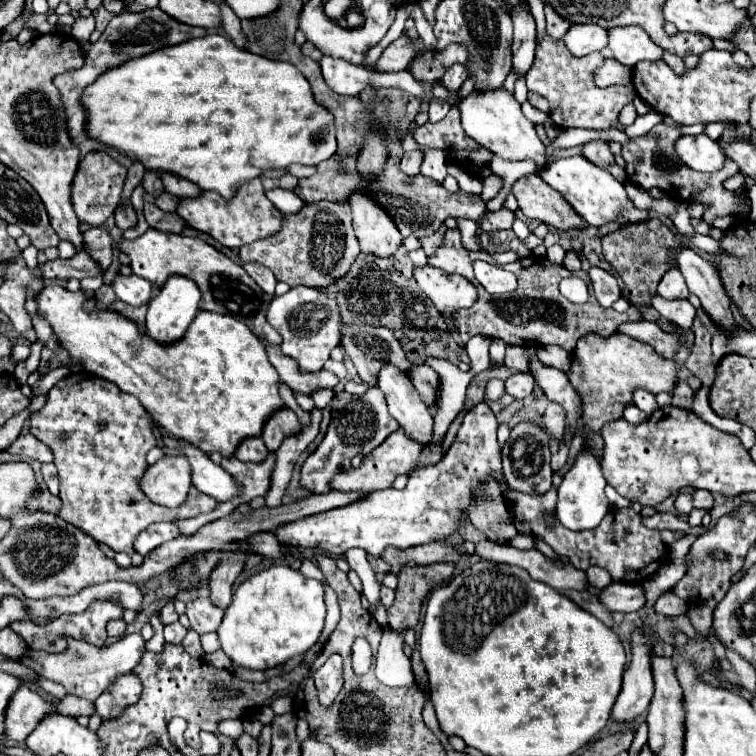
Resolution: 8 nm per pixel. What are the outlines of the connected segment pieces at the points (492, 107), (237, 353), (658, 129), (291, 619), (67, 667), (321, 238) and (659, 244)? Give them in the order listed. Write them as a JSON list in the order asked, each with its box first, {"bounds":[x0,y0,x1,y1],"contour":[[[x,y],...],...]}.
[{"bounds":[432,83,548,173],"contour":[[[434,83],[432,93],[434,93],[434,97],[446,99],[452,105],[456,105],[462,113],[462,127],[464,127],[466,135],[472,137],[482,147],[486,147],[488,151],[492,151],[494,155],[508,159],[508,161],[530,159],[536,163],[536,173],[540,173],[544,167],[548,167],[546,147],[540,141],[540,137],[536,135],[534,123],[524,117],[524,113],[520,111],[520,103],[506,89],[490,91],[490,93],[470,93],[466,99],[458,101],[458,95],[448,95],[448,91],[444,91],[444,87],[440,87],[440,83]]]},{"bounds":[38,285,286,457],"contour":[[[58,285],[46,287],[38,295],[40,315],[52,325],[54,335],[72,359],[80,361],[86,371],[118,385],[120,391],[134,395],[154,417],[156,425],[166,429],[172,437],[184,439],[208,455],[218,451],[222,457],[232,457],[244,439],[260,437],[264,423],[276,411],[286,407],[278,393],[280,377],[268,361],[264,343],[260,343],[260,339],[244,323],[232,319],[230,315],[200,311],[190,323],[184,339],[172,345],[160,345],[148,335],[140,335],[136,323],[116,315],[114,311],[100,309],[100,313],[86,313],[86,301],[88,297],[84,297],[84,293],[70,293]]]},{"bounds":[622,123,742,219],"contour":[[[658,123],[648,135],[638,137],[638,139],[630,139],[628,143],[624,143],[622,157],[626,161],[628,179],[646,191],[650,187],[658,187],[672,199],[684,199],[686,203],[692,203],[692,201],[706,203],[708,207],[706,207],[704,219],[734,215],[734,211],[738,207],[742,207],[742,195],[726,191],[722,187],[722,181],[738,173],[740,171],[738,165],[732,159],[726,159],[726,167],[722,171],[716,171],[716,173],[692,171],[684,161],[680,161],[676,149],[674,149],[674,143],[678,137],[682,137],[682,133],[678,129],[668,127],[664,123]]]},{"bounds":[218,565,324,671],"contour":[[[272,565],[238,585],[230,607],[224,611],[218,637],[224,653],[236,665],[264,671],[306,653],[322,633],[324,615],[320,581],[308,579],[288,565]]]},{"bounds":[22,633,144,701],"contour":[[[134,633],[134,635],[122,637],[120,641],[116,641],[112,645],[106,645],[100,651],[96,651],[96,647],[92,647],[90,643],[76,641],[76,639],[70,641],[68,651],[58,653],[58,655],[50,655],[50,653],[44,653],[44,651],[32,651],[30,649],[22,657],[22,663],[32,667],[38,675],[48,677],[50,681],[62,683],[68,689],[68,693],[84,697],[88,701],[96,701],[100,697],[100,693],[108,685],[112,685],[112,679],[116,679],[116,675],[126,675],[136,667],[142,653],[144,653],[144,639],[142,639],[142,635]]]},{"bounds":[240,203,360,287],"contour":[[[314,203],[304,205],[294,215],[284,215],[284,225],[276,235],[258,239],[250,245],[240,247],[242,261],[254,261],[270,267],[278,281],[290,287],[330,287],[346,277],[352,263],[356,261],[360,247],[352,231],[352,215],[348,203]]]},{"bounds":[602,219,688,305],"contour":[[[650,219],[648,223],[636,223],[636,227],[620,227],[614,233],[602,237],[604,259],[616,269],[624,283],[622,297],[632,305],[650,305],[650,299],[656,295],[656,287],[666,271],[678,269],[674,251],[688,247],[680,239],[674,239],[674,233],[660,221]]]}]

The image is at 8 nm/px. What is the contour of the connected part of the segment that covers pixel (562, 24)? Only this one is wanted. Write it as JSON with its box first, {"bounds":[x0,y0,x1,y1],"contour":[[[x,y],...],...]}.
{"bounds":[544,3,570,39],"contour":[[[546,3],[544,13],[546,13],[546,33],[548,33],[548,35],[552,35],[554,39],[564,37],[564,33],[566,33],[566,31],[568,31],[568,27],[570,27],[568,19],[564,19],[562,15],[558,15],[558,13],[552,9],[552,5],[550,5],[550,3]]]}

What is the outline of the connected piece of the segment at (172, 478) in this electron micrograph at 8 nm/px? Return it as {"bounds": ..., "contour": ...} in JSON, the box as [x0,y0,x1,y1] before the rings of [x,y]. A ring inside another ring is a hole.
{"bounds":[140,457,190,507],"contour":[[[162,457],[150,465],[140,479],[144,495],[164,507],[182,505],[190,485],[190,467],[184,457]]]}

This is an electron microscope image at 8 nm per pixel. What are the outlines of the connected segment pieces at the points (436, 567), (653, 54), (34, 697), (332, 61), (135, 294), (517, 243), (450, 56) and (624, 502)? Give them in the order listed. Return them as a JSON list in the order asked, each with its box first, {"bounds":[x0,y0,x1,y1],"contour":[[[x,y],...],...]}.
[{"bounds":[388,563,454,631],"contour":[[[432,563],[420,567],[404,567],[398,575],[396,601],[388,609],[388,625],[394,631],[404,631],[414,627],[420,617],[420,607],[424,597],[454,573],[452,563]]]},{"bounds":[608,27,664,67],"contour":[[[614,27],[608,31],[608,37],[608,49],[628,67],[634,67],[640,61],[662,59],[664,51],[652,39],[648,39],[648,33],[642,27]]]},{"bounds":[6,683,58,741],"contour":[[[22,683],[20,691],[16,691],[6,711],[6,737],[24,741],[36,729],[36,725],[52,713],[58,713],[58,709],[52,703],[44,701],[26,683]]]},{"bounds":[320,55,380,95],"contour":[[[328,55],[320,59],[320,67],[326,85],[338,95],[358,95],[366,87],[380,87],[380,73],[374,73],[372,69],[344,63],[342,59]]]},{"bounds":[112,275,152,307],"contour":[[[116,275],[112,289],[120,301],[134,305],[134,307],[146,305],[152,295],[152,285],[146,279],[140,279],[136,275],[128,275],[128,277]]]},{"bounds":[480,229,532,257],"contour":[[[512,229],[508,231],[496,231],[496,233],[482,233],[480,235],[480,241],[484,245],[484,249],[488,253],[502,253],[502,251],[514,251],[518,253],[518,257],[524,257],[524,255],[532,255],[524,243],[514,235]]]},{"bounds":[412,45,468,83],"contour":[[[452,45],[448,47],[446,51],[438,53],[438,51],[428,51],[426,55],[422,57],[416,57],[416,61],[412,63],[412,75],[418,79],[418,81],[428,81],[428,83],[434,83],[438,81],[444,71],[454,65],[454,63],[464,63],[468,61],[468,51],[464,51],[464,47],[460,45]]]},{"bounds":[605,485,631,509],"contour":[[[610,485],[606,486],[605,494],[610,502],[610,505],[616,509],[627,508],[631,505],[631,501],[619,495],[617,491]]]}]

